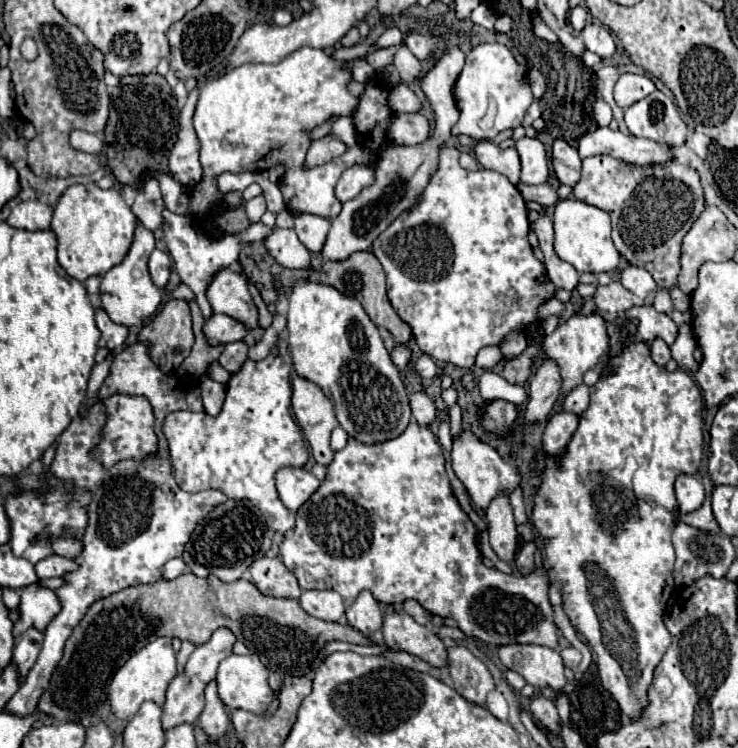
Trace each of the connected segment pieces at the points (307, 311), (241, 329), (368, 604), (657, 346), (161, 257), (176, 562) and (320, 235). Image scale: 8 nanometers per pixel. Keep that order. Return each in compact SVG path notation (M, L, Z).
M304 281L292 289L288 311L294 371L316 383L332 401L340 427L358 443L374 445L404 433L410 423L408 393L384 341L364 307L330 285Z
M212 315L212 319L208 319L204 325L204 333L212 345L218 345L218 343L226 345L232 341L244 339L244 335L248 333L248 327L230 315Z
M362 591L358 599L346 609L348 623L364 635L372 635L382 627L382 611L380 603L372 597L370 591Z
M654 339L652 345L650 345L650 351L652 351L652 359L658 363L658 365L666 365L670 361L670 347L662 341L662 339Z
M154 249L152 255L150 255L150 261L148 261L148 267L150 267L150 275L152 275L152 281L156 287L166 287L168 283L168 277L170 277L170 257L160 251L160 249Z
M172 559L172 561L168 561L168 563L164 565L162 573L164 573L164 579L176 579L176 577L180 577L186 569L188 569L188 567L186 567L186 563L184 563L182 559Z
M302 213L302 215L296 215L294 229L298 233L298 239L306 245L308 251L320 253L322 247L324 247L328 229L330 229L330 221L322 219L322 217L314 217L314 215Z

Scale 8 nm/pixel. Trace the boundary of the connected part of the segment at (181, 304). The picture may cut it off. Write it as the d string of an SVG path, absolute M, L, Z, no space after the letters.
M170 299L162 305L162 311L156 313L156 317L140 331L140 341L152 343L152 361L158 365L158 369L166 375L174 373L180 363L190 355L190 349L194 345L194 331L192 331L192 315L186 299Z

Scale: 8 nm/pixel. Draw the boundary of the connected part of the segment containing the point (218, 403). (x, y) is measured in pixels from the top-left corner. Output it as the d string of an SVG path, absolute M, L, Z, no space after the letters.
M204 375L200 379L200 391L202 391L202 401L204 401L204 411L210 415L218 415L226 397L224 385Z

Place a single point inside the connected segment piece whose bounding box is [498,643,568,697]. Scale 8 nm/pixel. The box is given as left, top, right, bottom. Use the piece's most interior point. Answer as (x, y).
(541, 666)

